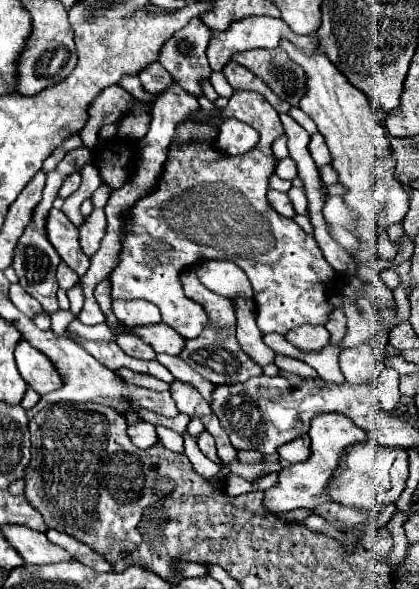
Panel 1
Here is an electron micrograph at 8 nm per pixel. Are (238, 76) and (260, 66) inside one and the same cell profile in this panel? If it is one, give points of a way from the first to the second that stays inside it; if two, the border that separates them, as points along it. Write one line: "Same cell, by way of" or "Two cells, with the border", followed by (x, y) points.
Two cells, with the border (231, 60), (251, 71), (256, 77), (259, 77), (280, 99), (287, 101), (291, 107)

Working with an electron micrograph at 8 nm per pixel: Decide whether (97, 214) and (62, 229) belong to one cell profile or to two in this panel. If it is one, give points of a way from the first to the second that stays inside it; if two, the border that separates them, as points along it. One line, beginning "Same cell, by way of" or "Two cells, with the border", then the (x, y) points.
Two cells, with the border (79, 228), (80, 245), (82, 246), (84, 253), (90, 258)

